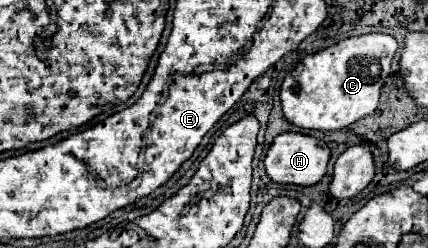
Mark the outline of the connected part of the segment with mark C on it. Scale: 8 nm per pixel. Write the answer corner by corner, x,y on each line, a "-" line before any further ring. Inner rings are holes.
368,33
348,37
324,51
306,55
302,59
300,73
296,77
288,75
280,87
280,101
286,121
302,129
338,131
374,113
380,89
392,73
390,63
396,47
398,43
392,35

